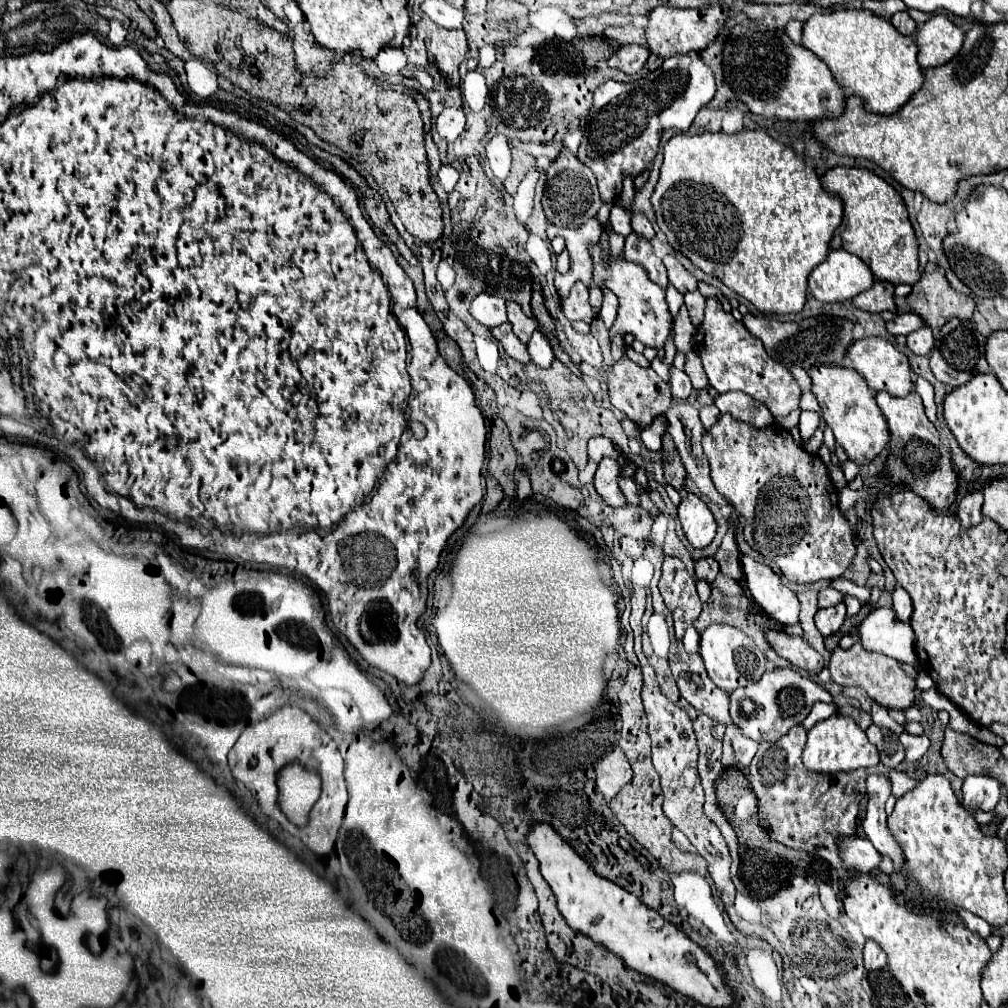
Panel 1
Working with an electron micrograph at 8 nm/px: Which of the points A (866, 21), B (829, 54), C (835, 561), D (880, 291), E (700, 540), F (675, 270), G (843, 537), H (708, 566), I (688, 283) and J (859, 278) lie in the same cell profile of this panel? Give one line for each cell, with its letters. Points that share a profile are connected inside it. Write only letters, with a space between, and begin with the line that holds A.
A B
C G
D
E
F I
H
J

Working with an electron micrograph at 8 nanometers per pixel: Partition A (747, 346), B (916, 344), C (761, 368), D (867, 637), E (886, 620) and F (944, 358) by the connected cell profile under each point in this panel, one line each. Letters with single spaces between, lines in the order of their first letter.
A C
B
D E
F

